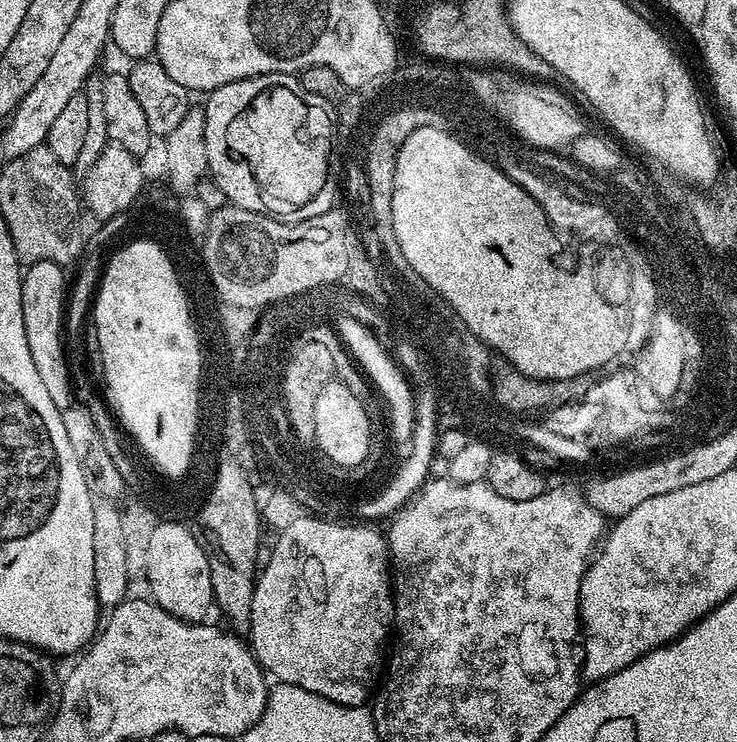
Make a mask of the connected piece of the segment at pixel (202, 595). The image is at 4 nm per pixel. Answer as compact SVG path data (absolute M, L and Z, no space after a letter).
M160 522L155 525L146 554L148 588L151 599L162 610L174 614L179 620L200 622L208 611L213 611L214 601L210 586L210 562L205 545L180 522Z

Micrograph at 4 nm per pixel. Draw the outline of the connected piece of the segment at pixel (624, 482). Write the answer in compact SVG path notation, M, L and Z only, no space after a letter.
M676 450L665 460L652 460L649 464L640 464L637 468L628 468L625 472L616 472L605 480L596 480L586 488L586 499L600 512L601 517L619 518L630 514L634 506L642 506L642 502L650 498L658 498L658 494L670 494L670 490L682 490L682 486L694 486L702 482L702 464L694 464L694 458L682 458L682 451Z

